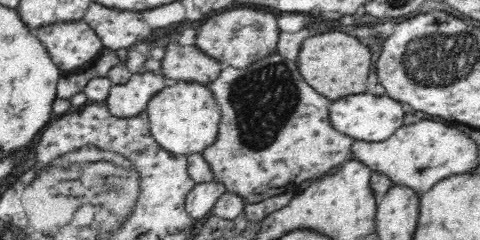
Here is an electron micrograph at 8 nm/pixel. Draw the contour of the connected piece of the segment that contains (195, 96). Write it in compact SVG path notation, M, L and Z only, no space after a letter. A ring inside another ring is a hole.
M169 82L148 100L145 111L152 136L170 154L200 153L216 141L221 110L209 86L198 82Z

